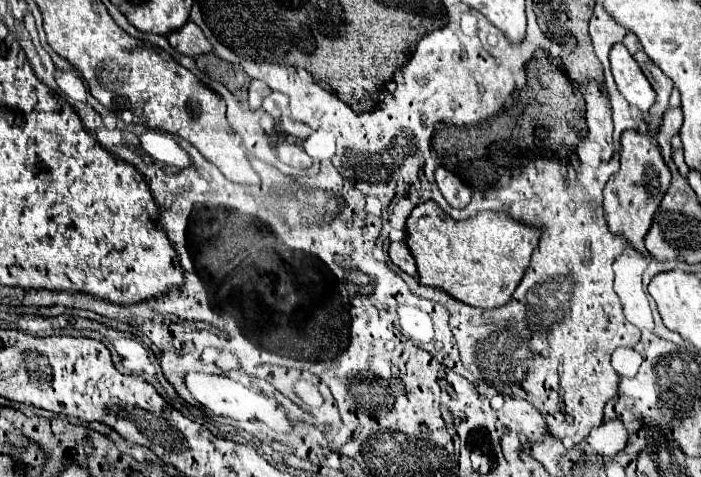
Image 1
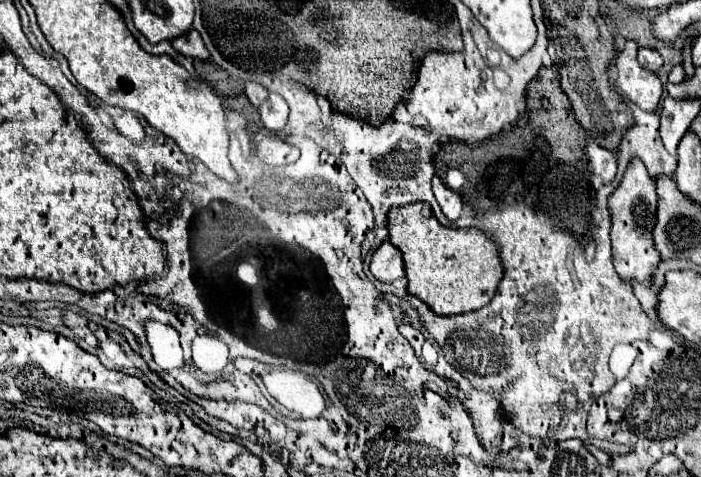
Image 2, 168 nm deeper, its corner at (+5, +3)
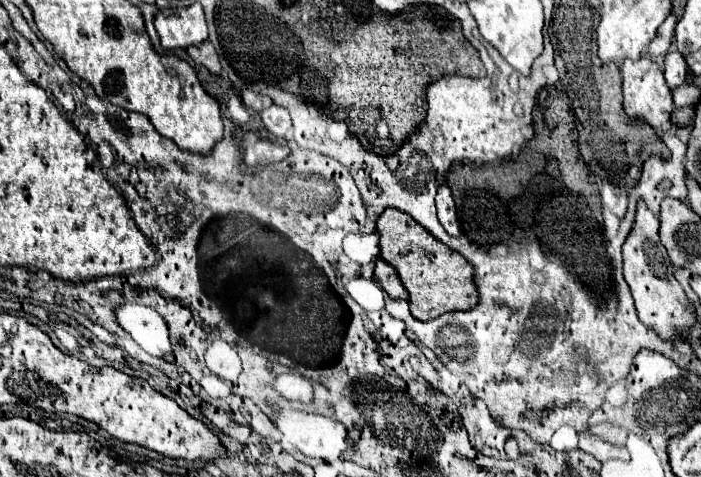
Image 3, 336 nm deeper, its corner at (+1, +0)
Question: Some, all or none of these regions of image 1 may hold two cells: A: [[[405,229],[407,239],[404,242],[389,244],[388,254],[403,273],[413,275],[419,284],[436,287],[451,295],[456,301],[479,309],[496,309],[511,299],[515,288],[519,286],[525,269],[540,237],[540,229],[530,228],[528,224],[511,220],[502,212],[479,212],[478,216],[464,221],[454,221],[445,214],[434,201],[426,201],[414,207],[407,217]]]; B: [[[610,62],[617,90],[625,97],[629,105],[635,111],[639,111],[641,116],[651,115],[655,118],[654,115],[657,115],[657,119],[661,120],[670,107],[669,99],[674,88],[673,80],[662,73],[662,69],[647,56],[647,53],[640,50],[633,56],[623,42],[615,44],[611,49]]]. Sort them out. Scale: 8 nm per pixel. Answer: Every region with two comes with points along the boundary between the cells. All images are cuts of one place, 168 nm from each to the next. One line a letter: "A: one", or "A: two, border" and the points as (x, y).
A: two, border (405, 242), (410, 252), (409, 254), (413, 258), (418, 277)
B: two, border (634, 56), (655, 93), (654, 102), (650, 106), (648, 114)

